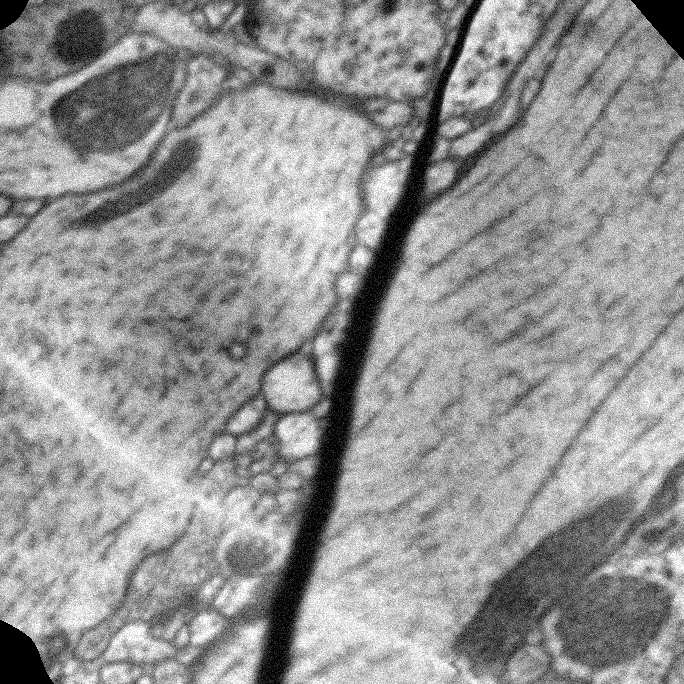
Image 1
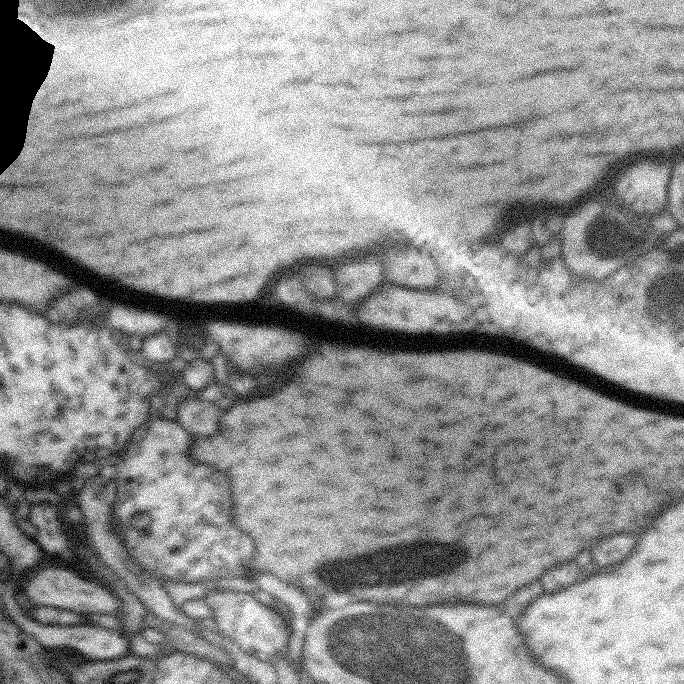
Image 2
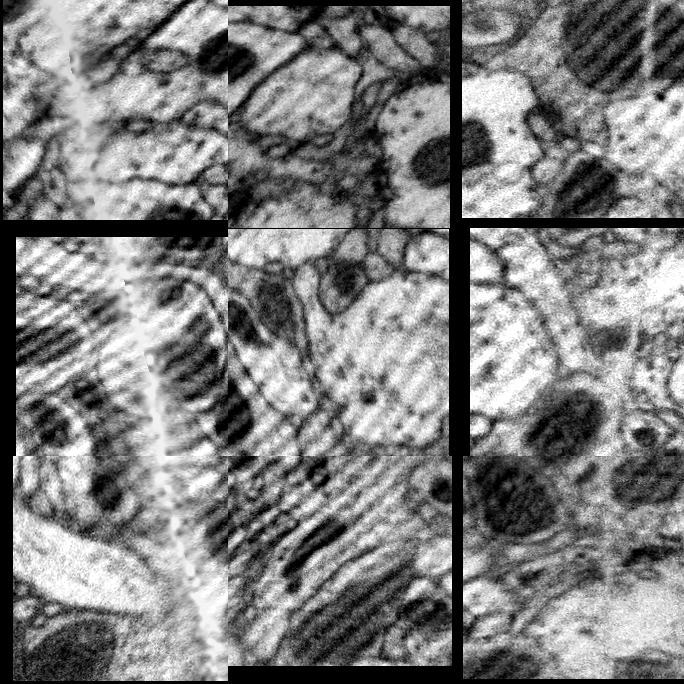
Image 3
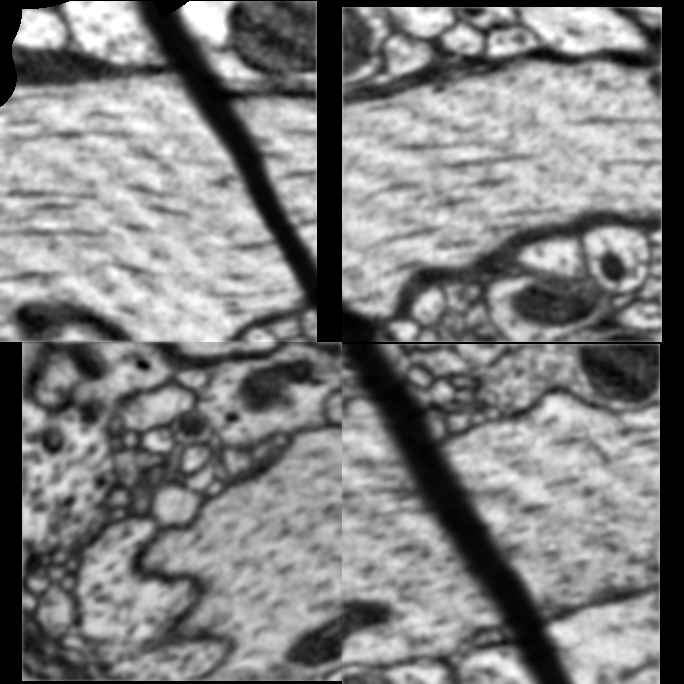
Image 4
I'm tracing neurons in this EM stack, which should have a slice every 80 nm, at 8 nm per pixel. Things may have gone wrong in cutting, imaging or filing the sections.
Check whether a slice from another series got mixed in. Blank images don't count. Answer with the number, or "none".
3

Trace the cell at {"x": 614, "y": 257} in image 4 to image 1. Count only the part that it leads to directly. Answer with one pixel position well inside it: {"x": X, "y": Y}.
{"x": 206, "y": 625}

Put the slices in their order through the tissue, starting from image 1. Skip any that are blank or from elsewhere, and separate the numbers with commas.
1, 2, 4

